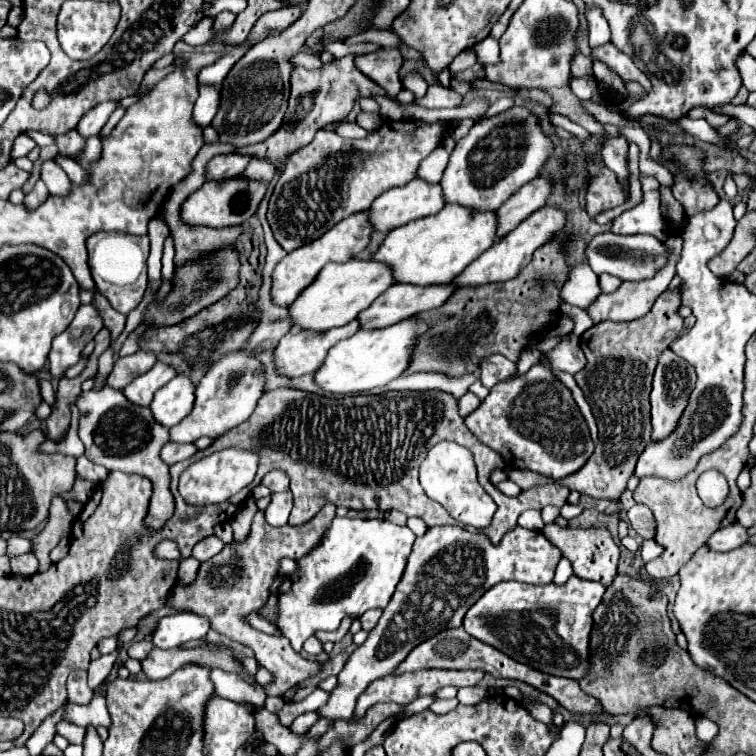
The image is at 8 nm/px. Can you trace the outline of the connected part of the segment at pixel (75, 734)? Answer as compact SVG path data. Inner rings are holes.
M62 720L62 722L58 724L58 734L64 736L70 744L82 744L82 742L84 742L84 736L86 736L86 728Z

